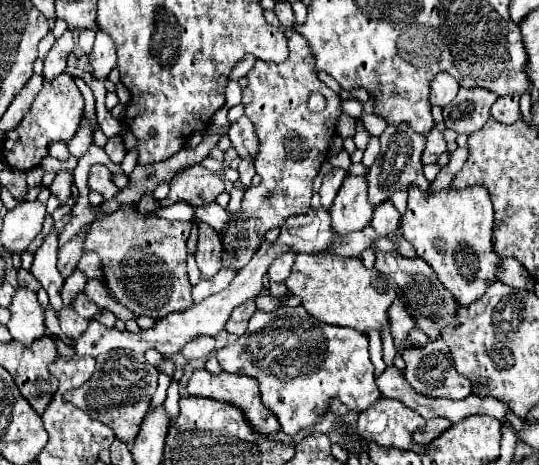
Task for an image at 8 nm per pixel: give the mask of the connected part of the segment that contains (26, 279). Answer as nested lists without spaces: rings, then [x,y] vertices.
[[[23,268],[18,270],[17,279],[20,286],[27,286],[27,288],[33,290],[33,292],[37,292],[37,290],[41,288],[41,284],[39,284],[39,282],[37,282],[37,280],[35,280],[35,278]]]

